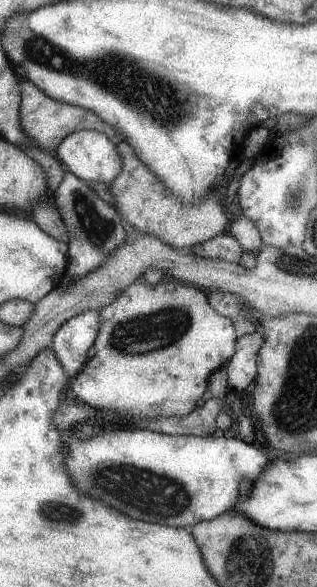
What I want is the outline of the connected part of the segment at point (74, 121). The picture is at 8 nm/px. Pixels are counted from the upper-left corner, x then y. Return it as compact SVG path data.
M18 74L16 78L21 90L20 127L25 131L26 136L31 138L41 150L54 151L64 138L69 136L69 133L82 130L105 134L106 138L111 139L116 146L123 141L120 131L102 122L102 119L99 119L93 111L51 99L32 81L22 79Z

